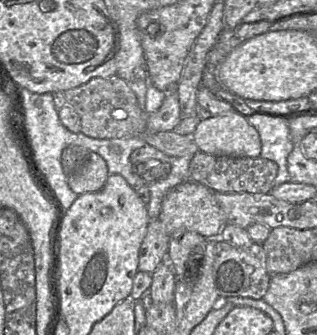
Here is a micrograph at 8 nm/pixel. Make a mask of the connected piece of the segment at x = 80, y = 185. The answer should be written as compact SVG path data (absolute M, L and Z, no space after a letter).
M90 152L84 163L68 175L70 189L77 195L100 191L109 176L105 160L97 153Z

